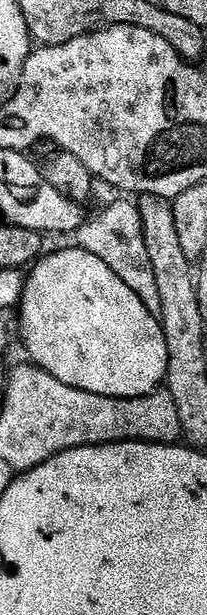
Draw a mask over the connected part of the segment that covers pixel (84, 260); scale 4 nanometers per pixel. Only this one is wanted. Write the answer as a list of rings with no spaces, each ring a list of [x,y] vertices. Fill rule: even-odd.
[[[81,248],[73,249],[60,250],[56,254],[47,253],[33,267],[34,275],[30,274],[25,283],[24,301],[21,303],[20,311],[22,310],[22,342],[26,345],[27,352],[30,353],[29,361],[39,370],[46,370],[52,376],[56,376],[56,380],[72,388],[80,388],[84,392],[92,392],[109,398],[142,398],[146,394],[155,393],[165,383],[170,364],[170,352],[162,331],[161,321],[156,317],[155,311],[153,314],[146,307],[147,299],[141,294],[132,292],[132,288],[128,288],[128,284],[124,284],[124,280],[120,280],[120,276],[116,276],[116,272],[112,272],[112,268],[104,264],[104,260],[100,260],[100,256]]]

